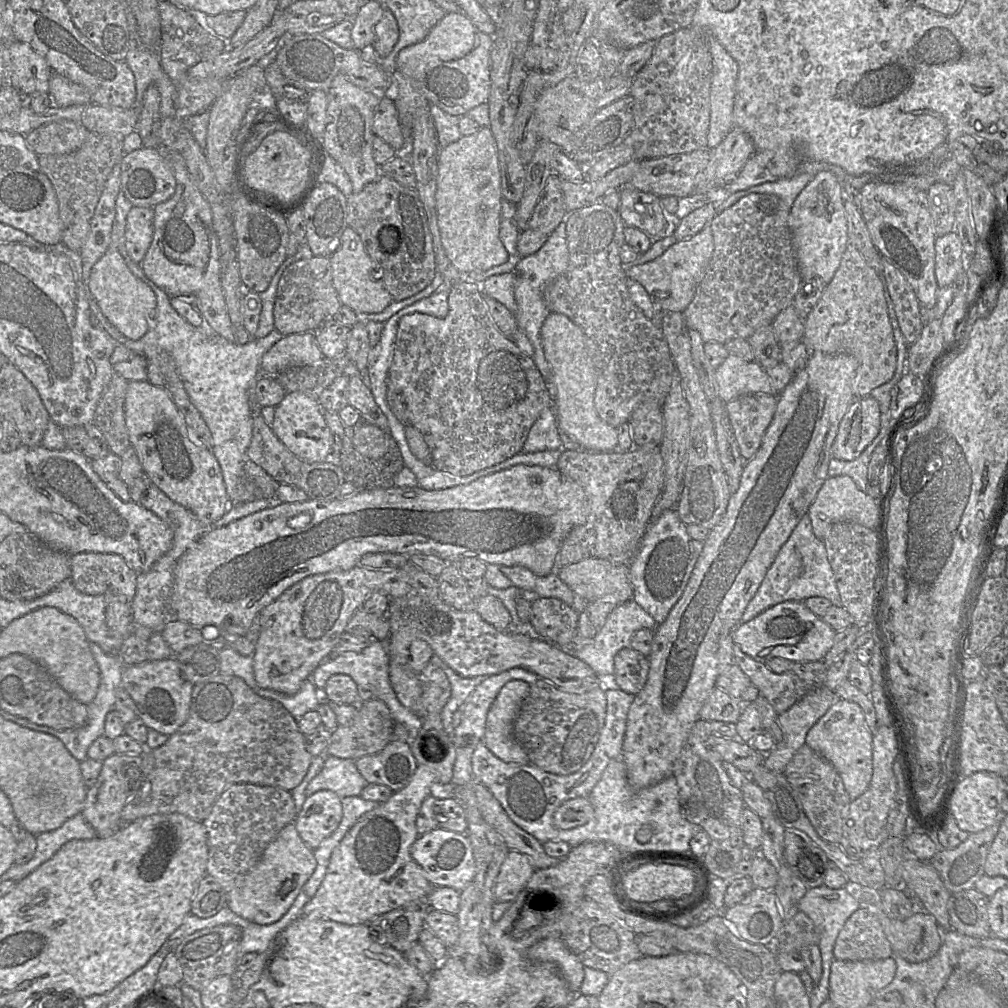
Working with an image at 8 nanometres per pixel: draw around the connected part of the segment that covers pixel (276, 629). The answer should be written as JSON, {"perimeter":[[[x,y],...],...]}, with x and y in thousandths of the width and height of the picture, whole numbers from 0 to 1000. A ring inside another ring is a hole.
{"perimeter":[[[354,561],[344,566],[329,566],[303,572],[282,586],[274,595],[257,608],[258,631],[251,652],[252,673],[260,684],[272,685],[283,689],[294,688],[302,676],[328,649],[337,630],[363,593],[370,587],[381,587],[387,594],[409,587],[401,564],[389,566],[370,565]]]}

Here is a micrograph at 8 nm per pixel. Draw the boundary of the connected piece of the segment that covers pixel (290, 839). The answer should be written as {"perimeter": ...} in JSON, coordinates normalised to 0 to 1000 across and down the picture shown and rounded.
{"perimeter":[[[292,815],[287,816],[265,839],[256,856],[235,871],[233,879],[225,886],[225,900],[246,914],[257,918],[270,917],[289,901],[313,858],[311,843],[299,832]]]}

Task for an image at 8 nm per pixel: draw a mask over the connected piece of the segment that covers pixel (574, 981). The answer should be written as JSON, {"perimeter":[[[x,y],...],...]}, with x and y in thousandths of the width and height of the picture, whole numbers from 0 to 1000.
{"perimeter":[[[545,929],[533,934],[523,941],[521,948],[529,955],[551,955],[556,960],[564,981],[574,984],[579,970],[579,957],[556,930]]]}

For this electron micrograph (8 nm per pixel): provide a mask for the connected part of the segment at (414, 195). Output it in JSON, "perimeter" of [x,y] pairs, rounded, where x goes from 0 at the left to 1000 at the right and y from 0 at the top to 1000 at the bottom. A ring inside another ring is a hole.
{"perimeter":[[[378,173],[357,190],[344,194],[344,222],[357,234],[390,299],[414,292],[430,278],[433,271],[430,237],[422,206],[412,187],[404,187]],[[376,232],[391,238],[393,248],[380,248]]]}

